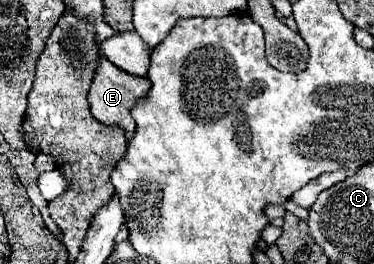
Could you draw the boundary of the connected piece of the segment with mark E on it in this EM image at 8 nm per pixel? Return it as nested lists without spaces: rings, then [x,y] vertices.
[[[99,53],[99,65],[97,71],[93,75],[93,83],[89,89],[89,107],[91,107],[91,115],[109,127],[121,127],[125,131],[127,141],[131,141],[133,133],[135,133],[135,121],[131,119],[131,109],[133,105],[147,97],[151,89],[151,83],[147,77],[135,77],[135,75],[127,75],[125,71],[121,71],[119,67],[115,67],[111,61],[107,61],[101,53]]]

